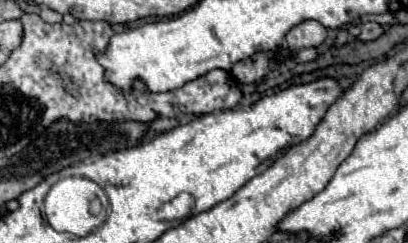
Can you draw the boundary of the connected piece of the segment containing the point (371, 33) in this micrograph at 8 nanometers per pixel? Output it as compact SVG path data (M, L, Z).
M366 22L364 26L362 26L362 30L360 30L360 40L376 40L378 36L382 34L382 28L380 28L380 24L376 24L376 22Z

